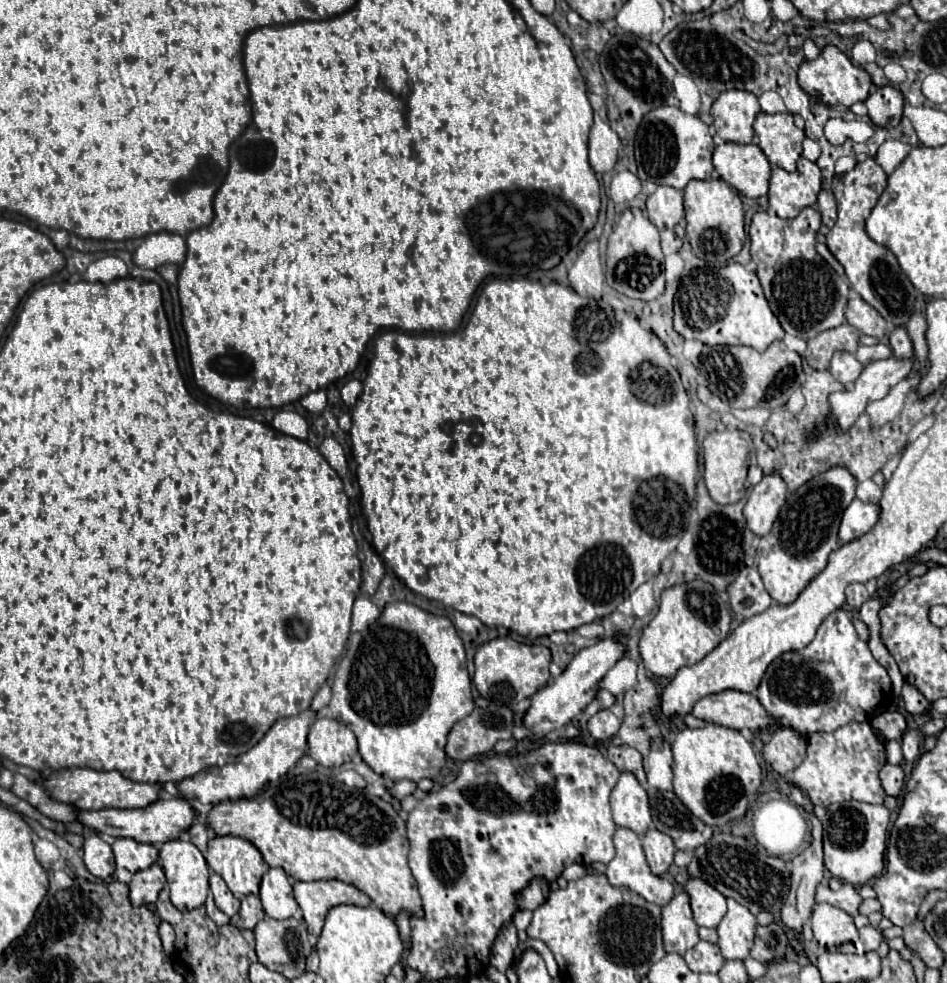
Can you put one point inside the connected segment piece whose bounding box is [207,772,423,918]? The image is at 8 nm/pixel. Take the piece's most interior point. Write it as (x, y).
(315, 828)

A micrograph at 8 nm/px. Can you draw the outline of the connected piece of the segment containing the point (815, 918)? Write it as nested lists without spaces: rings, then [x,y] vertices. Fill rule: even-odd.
[[[831,904],[815,906],[811,916],[811,928],[815,940],[825,950],[837,950],[845,942],[853,942],[857,948],[861,948],[861,940],[853,924],[853,916]]]

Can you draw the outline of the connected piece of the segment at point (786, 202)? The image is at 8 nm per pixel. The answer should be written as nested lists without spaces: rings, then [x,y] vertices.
[[[807,158],[797,160],[797,170],[787,172],[783,168],[773,168],[771,178],[769,178],[769,208],[779,216],[779,218],[795,218],[803,208],[813,206],[817,202],[817,194],[821,190],[821,170],[815,162]]]

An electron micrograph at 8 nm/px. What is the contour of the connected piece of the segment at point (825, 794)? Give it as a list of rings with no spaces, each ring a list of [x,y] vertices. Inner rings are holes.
[[[849,722],[835,732],[817,732],[809,736],[807,756],[803,764],[793,770],[791,782],[805,788],[811,802],[817,806],[831,806],[847,800],[881,804],[886,794],[877,776],[881,770],[879,756],[885,756],[885,742],[873,732],[871,724]]]

